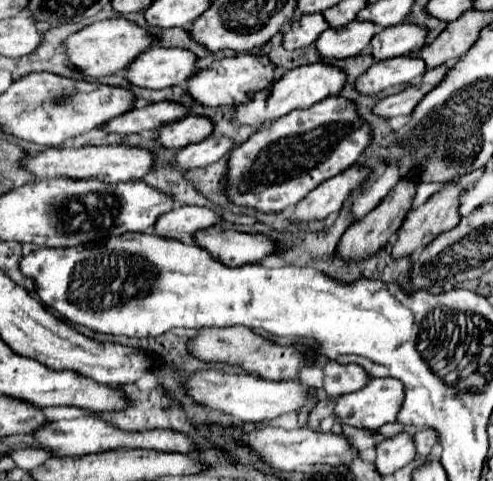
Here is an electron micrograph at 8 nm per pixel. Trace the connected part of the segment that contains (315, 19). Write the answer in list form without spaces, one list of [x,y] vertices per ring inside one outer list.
[[[322,14],[298,16],[290,22],[290,28],[284,32],[282,46],[286,50],[310,46],[316,40],[316,36],[320,36],[320,32],[324,32],[324,28],[328,28],[328,24],[324,24]]]

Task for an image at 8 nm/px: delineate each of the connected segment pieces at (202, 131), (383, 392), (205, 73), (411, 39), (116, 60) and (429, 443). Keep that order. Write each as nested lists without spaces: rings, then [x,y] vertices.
[[[186,116],[158,130],[156,142],[162,148],[184,148],[188,144],[200,142],[212,134],[212,122],[204,116]]]
[[[370,378],[358,392],[342,394],[332,400],[336,404],[334,416],[340,424],[376,430],[396,420],[400,400],[404,400],[404,386],[392,378]]]
[[[238,54],[232,58],[216,60],[210,68],[202,68],[196,74],[192,74],[186,80],[188,94],[202,106],[236,106],[252,100],[252,96],[276,78],[276,68],[266,56],[254,56],[254,54]]]
[[[396,24],[392,28],[376,30],[376,36],[372,38],[372,56],[374,60],[386,60],[396,56],[408,56],[410,52],[416,52],[426,42],[426,30],[416,24]]]
[[[112,18],[112,20],[102,20],[96,24],[84,26],[82,30],[70,34],[62,42],[68,56],[68,66],[94,80],[124,70],[126,64],[130,64],[136,54],[144,52],[152,44],[154,44],[154,38],[146,30],[142,30],[140,26],[124,18]]]
[[[430,428],[414,434],[414,446],[416,446],[416,456],[418,458],[428,456],[428,452],[432,452],[434,444],[436,444],[436,432],[432,432]]]

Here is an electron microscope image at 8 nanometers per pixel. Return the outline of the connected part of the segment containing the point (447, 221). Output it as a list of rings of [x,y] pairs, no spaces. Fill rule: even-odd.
[[[456,180],[452,184],[446,184],[444,190],[436,192],[434,196],[430,196],[428,202],[424,202],[422,206],[410,210],[408,216],[406,216],[406,220],[404,220],[404,224],[398,230],[396,242],[390,248],[392,258],[412,256],[418,248],[428,246],[438,234],[442,234],[442,232],[450,230],[452,226],[456,226],[458,224],[458,198],[460,198],[460,192],[462,192],[462,186],[460,186],[460,180]]]

